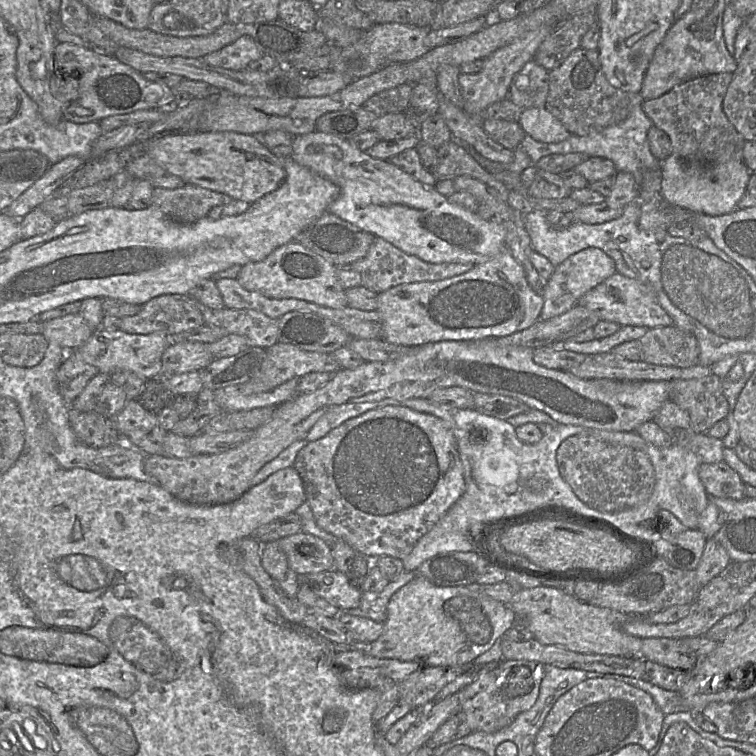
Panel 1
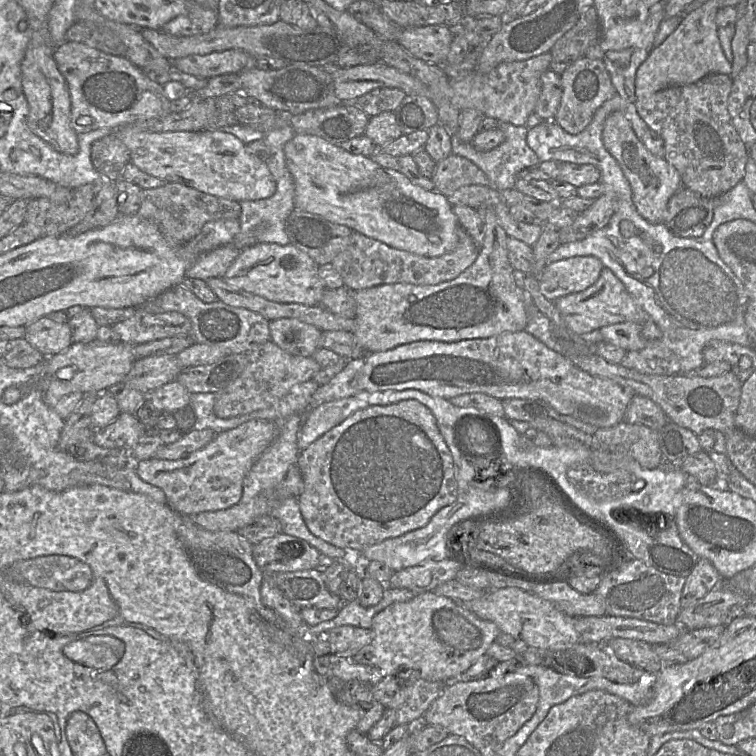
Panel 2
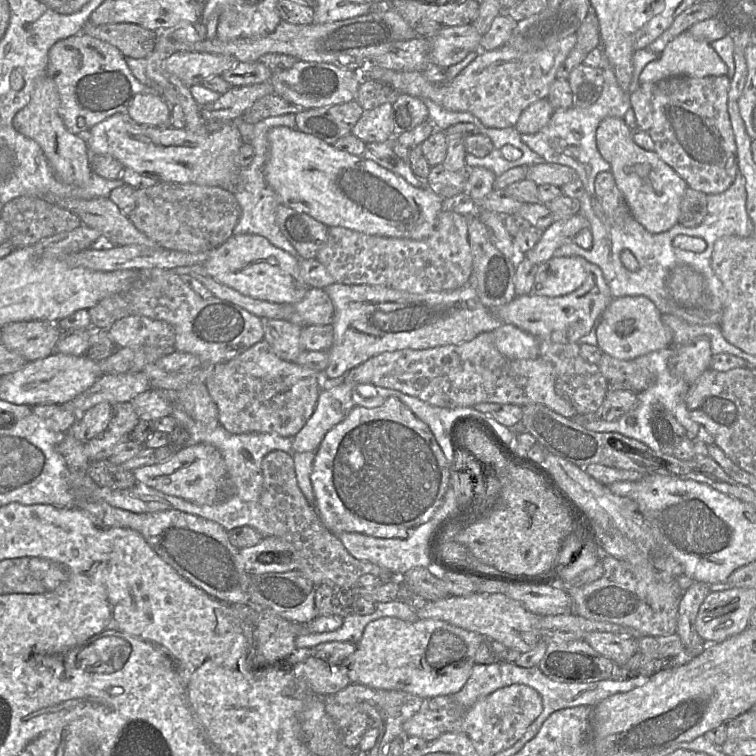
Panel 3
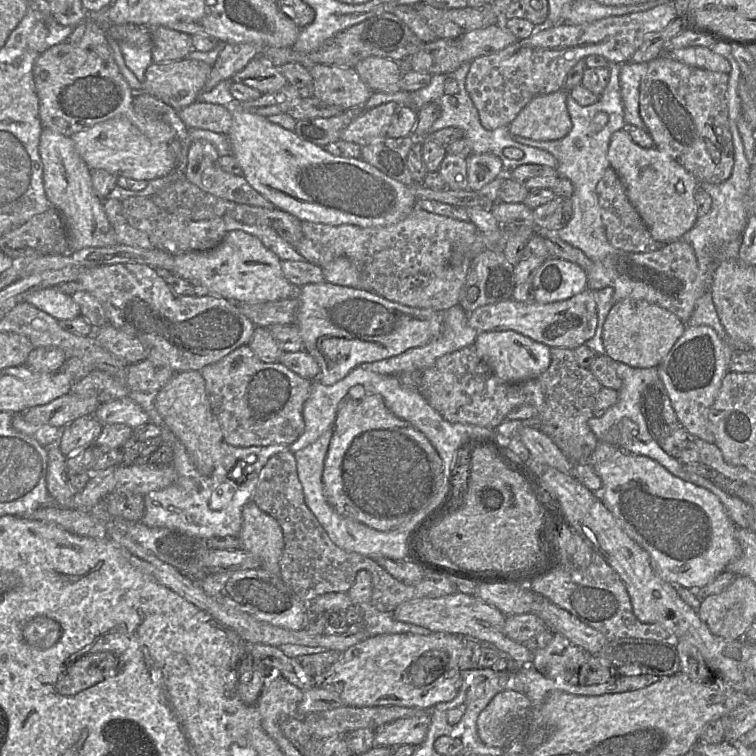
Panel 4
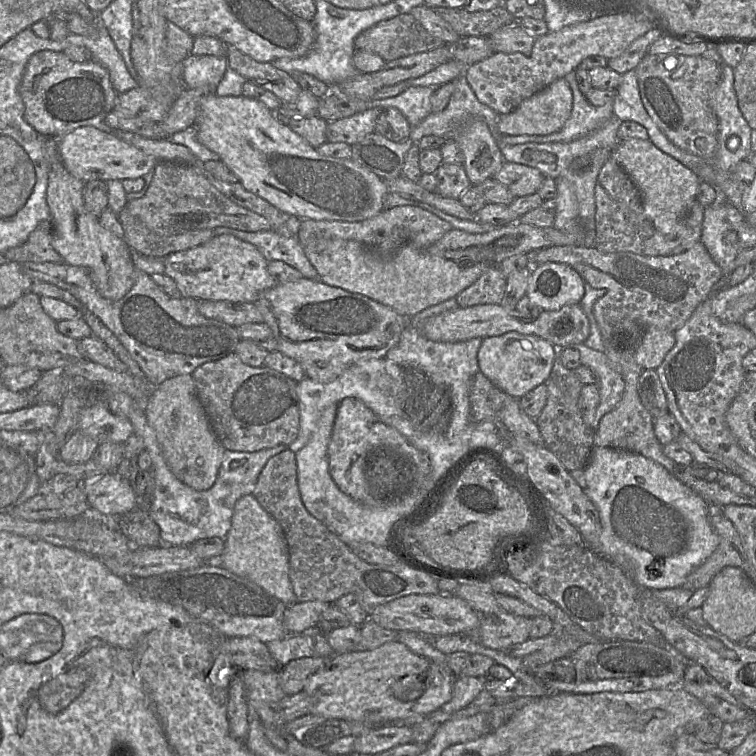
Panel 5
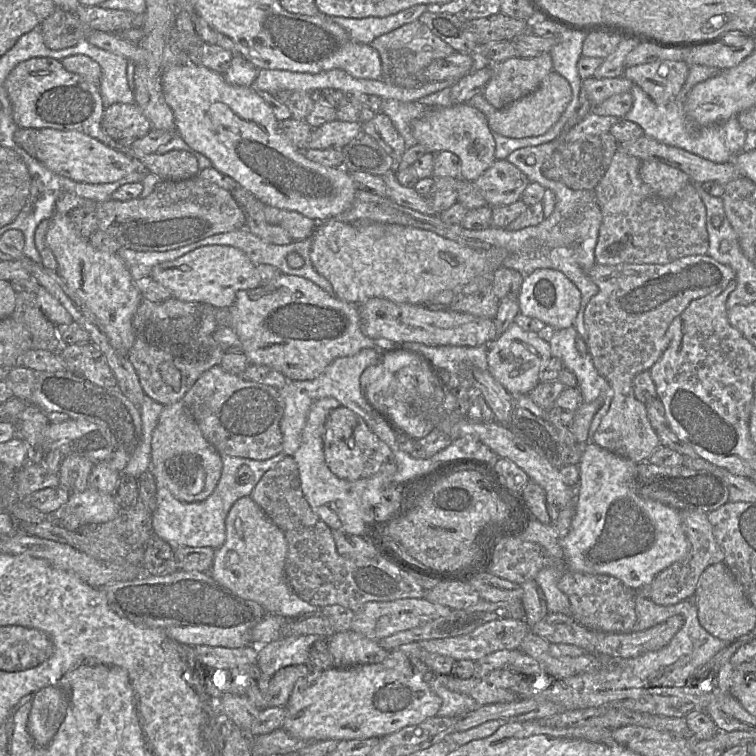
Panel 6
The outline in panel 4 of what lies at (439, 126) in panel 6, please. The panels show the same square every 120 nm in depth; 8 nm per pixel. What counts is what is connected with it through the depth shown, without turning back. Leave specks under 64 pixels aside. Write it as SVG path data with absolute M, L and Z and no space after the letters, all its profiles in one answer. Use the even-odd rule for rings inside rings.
M492 153L470 154L467 158L468 189L477 192L504 173L502 160Z

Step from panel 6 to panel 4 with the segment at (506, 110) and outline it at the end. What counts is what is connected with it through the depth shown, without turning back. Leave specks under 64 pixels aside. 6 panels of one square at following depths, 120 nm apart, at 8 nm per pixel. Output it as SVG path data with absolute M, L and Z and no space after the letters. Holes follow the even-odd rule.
M564 88L534 97L508 125L509 131L537 141L564 137L572 128L567 97L568 91Z

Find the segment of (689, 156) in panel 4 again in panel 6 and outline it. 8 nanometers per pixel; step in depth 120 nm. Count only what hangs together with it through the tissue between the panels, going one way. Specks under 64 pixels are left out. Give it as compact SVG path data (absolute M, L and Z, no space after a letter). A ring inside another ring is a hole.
M660 60L625 69L623 76L638 85L657 105L673 101L686 81L690 66L685 61Z

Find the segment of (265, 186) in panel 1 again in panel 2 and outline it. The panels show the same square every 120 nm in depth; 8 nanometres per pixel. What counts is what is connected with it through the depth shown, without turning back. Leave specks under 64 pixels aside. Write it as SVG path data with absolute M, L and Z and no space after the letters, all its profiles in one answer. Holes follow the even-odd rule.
M136 126L114 130L130 153L130 162L166 181L238 202L268 198L276 190L265 160L251 154L234 134L222 130L155 132Z

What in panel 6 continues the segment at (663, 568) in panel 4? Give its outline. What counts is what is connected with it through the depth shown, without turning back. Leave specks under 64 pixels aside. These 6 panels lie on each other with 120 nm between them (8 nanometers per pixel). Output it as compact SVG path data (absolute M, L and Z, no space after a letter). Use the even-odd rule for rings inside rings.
M590 443L584 446L578 468L574 516L562 541L563 558L570 570L610 575L637 591L648 586L657 574L687 555L690 543L683 528L682 512L644 498L637 492L637 463Z

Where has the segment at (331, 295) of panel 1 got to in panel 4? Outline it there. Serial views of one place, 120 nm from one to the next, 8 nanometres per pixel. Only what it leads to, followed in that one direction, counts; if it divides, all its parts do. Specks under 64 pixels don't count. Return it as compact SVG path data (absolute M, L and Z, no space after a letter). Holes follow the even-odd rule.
M241 230L230 231L215 248L170 255L157 249L142 249L116 244L106 247L88 247L64 255L38 256L30 262L20 278L47 270L59 270L68 265L88 267L111 264L142 263L162 268L190 282L200 294L216 295L235 303L265 303L292 298L297 287L283 275L281 260L253 235Z

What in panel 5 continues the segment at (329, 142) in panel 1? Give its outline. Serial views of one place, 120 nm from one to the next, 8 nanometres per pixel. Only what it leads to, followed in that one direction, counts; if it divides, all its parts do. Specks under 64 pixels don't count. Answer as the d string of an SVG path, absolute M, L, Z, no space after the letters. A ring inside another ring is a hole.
M209 93L201 101L200 108L193 126L196 129L198 141L219 156L219 159L230 169L230 171L232 171L237 176L238 181L245 187L246 190L263 198L283 212L297 216L301 219L358 222L374 217L384 210L383 201L385 196L388 194L384 179L367 170L366 168L358 165L351 158L339 159L321 155L304 138L293 132L286 124L282 123L277 118L276 112L272 112L262 102L243 95L218 96L214 93Z

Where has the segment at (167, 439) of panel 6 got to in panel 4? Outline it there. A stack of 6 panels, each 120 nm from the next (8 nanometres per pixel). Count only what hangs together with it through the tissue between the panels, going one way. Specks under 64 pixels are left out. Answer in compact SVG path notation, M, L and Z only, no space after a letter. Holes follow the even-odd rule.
M200 371L176 373L156 392L155 407L170 431L184 445L196 469L203 475L211 475L217 452L223 443L223 432L212 410Z

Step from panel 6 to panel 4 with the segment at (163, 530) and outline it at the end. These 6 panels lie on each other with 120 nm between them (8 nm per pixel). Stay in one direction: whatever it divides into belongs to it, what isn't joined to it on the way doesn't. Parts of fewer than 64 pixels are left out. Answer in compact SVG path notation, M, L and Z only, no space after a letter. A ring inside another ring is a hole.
M162 426L160 437L162 443L173 449L172 463L177 477L170 486L143 496L145 509L141 522L149 527L177 530L201 539L238 536L243 524L242 510L253 501L261 470L271 456L290 450L290 445L285 444L235 447L223 441L217 452L214 471L206 476L196 469L184 445L167 426Z

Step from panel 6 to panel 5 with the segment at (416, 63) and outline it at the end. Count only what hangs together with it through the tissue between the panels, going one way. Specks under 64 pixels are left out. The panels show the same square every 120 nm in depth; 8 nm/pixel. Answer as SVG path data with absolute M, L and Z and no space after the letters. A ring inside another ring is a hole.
M410 14L380 21L354 40L355 51L373 52L386 62L443 46L441 39L432 36Z

